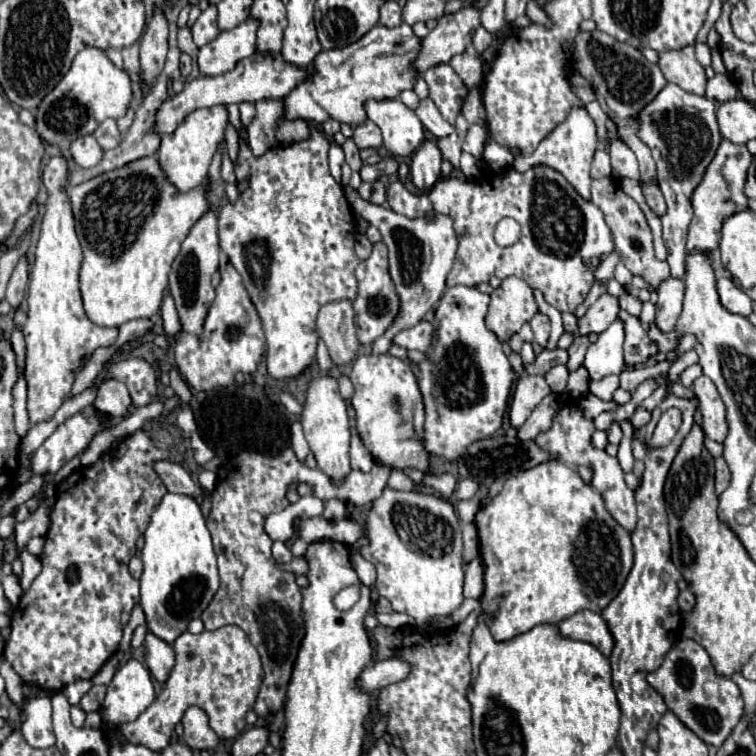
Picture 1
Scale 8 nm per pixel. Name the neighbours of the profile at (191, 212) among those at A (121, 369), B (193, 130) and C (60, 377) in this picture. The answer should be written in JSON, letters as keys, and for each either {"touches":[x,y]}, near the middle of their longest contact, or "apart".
{"A":"apart","B":{"touches":[170,181]},"C":{"touches":[81,265]}}

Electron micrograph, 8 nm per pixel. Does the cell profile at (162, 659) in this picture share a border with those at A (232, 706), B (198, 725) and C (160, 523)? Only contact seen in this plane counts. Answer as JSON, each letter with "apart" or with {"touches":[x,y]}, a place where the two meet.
{"A":{"touches":[172,668]},"B":"apart","C":{"touches":[160,638]}}

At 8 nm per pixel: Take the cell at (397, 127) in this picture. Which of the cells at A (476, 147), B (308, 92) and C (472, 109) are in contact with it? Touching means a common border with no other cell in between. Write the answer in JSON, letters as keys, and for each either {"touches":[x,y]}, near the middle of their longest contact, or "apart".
{"A":"apart","B":{"touches":[376,99]},"C":"apart"}

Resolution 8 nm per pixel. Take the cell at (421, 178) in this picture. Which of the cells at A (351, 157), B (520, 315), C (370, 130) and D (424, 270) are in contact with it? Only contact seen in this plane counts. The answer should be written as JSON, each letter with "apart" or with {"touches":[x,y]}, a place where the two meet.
{"A":"apart","B":"apart","C":"apart","D":"apart"}

